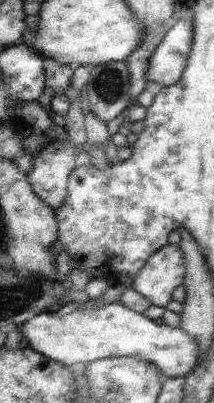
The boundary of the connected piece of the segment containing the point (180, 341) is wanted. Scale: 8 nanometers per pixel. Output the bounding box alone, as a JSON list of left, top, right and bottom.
[18,303,198,378]

